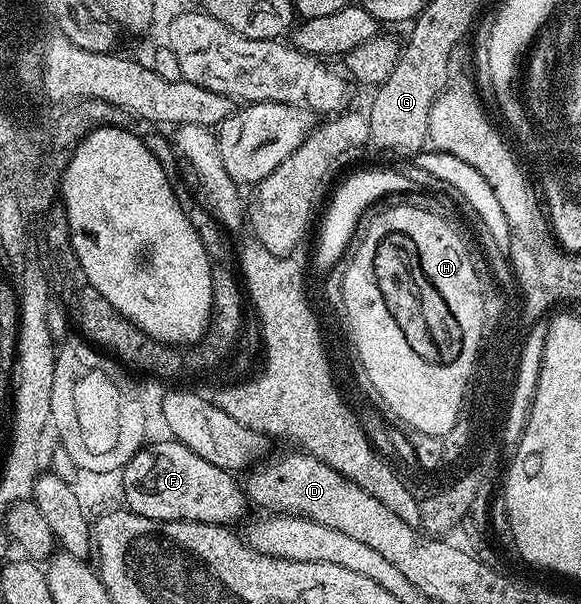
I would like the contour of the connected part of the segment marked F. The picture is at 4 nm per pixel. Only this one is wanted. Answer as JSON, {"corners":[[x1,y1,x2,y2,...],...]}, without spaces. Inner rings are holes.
{"corners":[[166,441,144,445,123,467,126,509,158,522,204,522,228,528,234,527,234,522,242,523,249,507,242,485,234,482,228,471,197,456,184,442]]}

